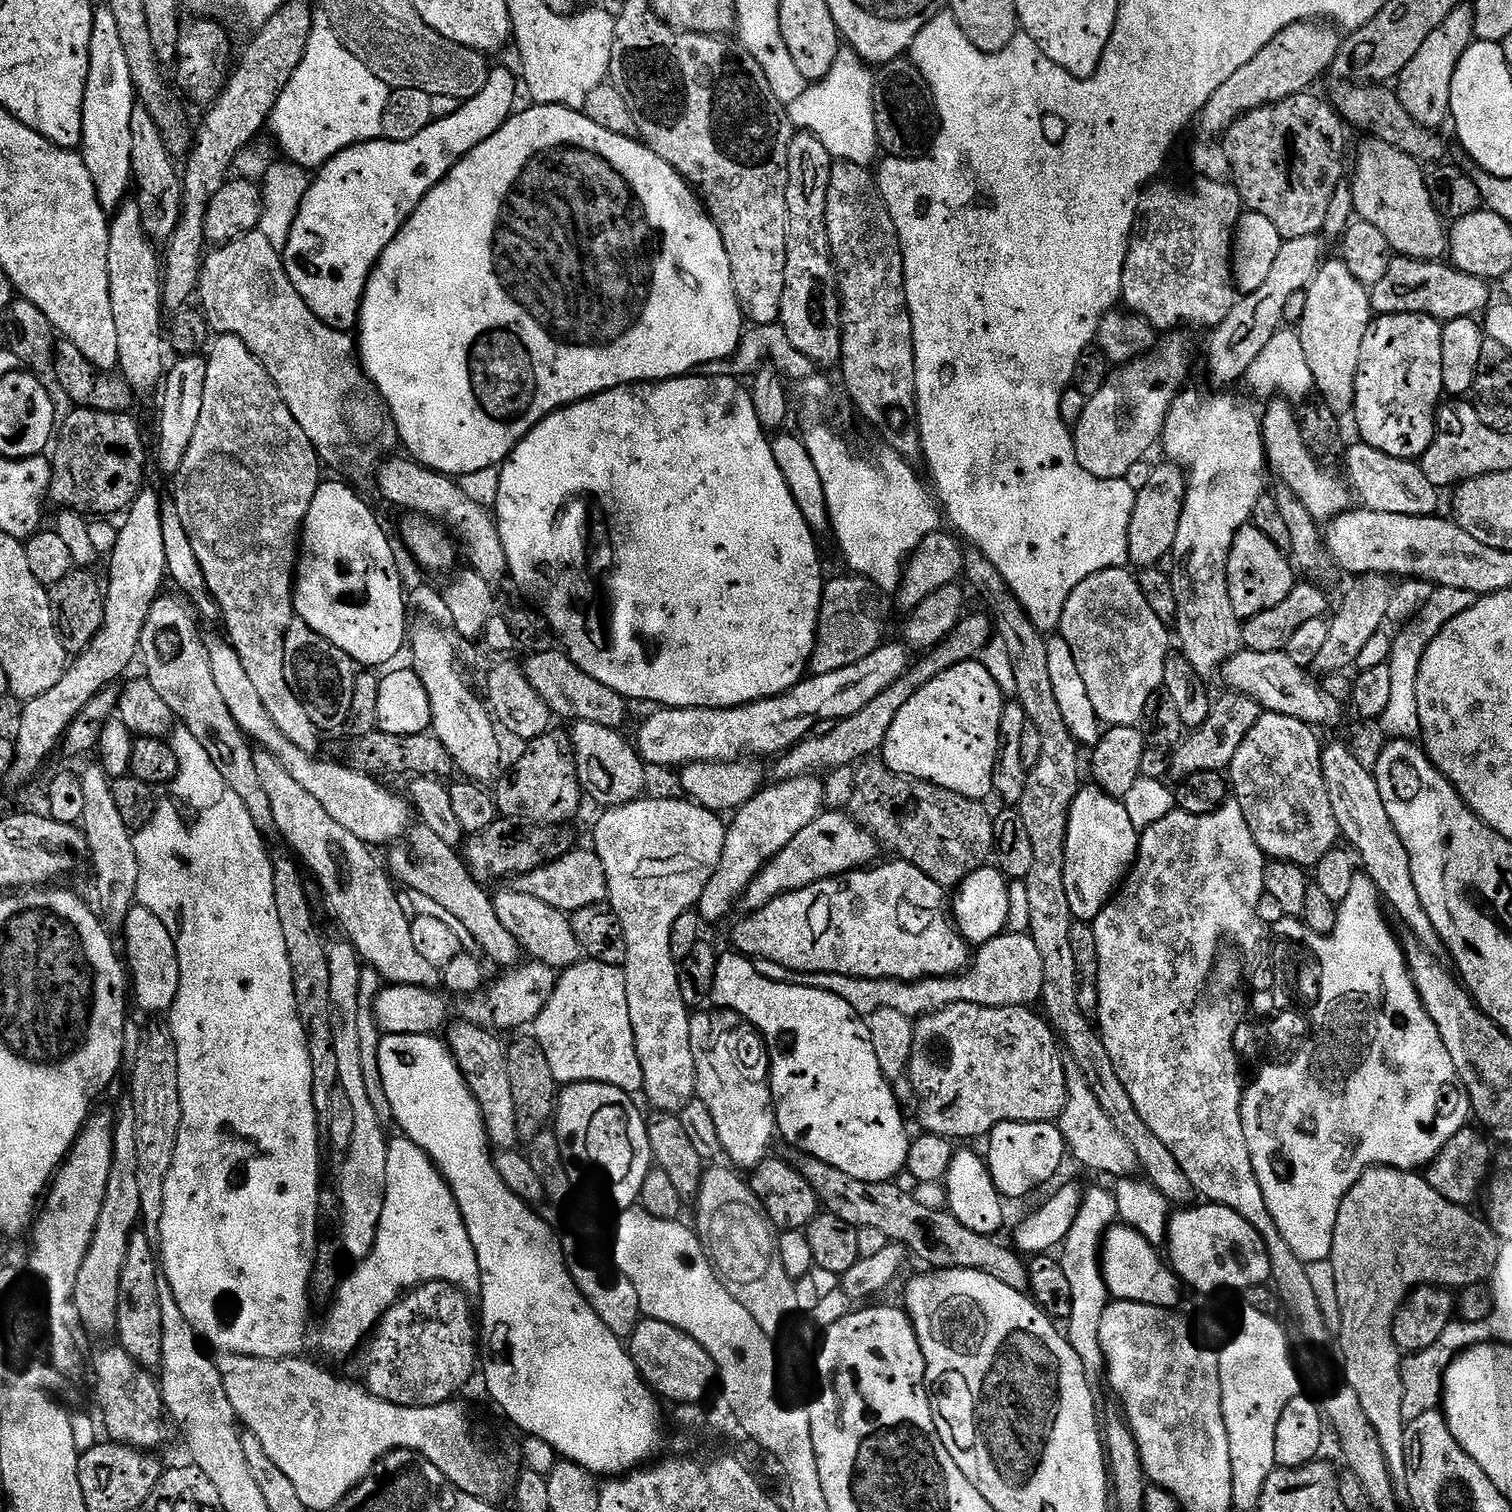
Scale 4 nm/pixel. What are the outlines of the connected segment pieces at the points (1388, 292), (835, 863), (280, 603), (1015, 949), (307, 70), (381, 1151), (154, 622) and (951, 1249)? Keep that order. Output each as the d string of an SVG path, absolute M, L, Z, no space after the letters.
M1397 255L1390 262L1390 270L1370 289L1370 295L1373 313L1381 316L1422 314L1447 322L1454 318L1479 317L1493 299L1488 288L1491 288L1489 281L1453 268L1451 263Z
M824 810L810 826L799 831L785 849L764 865L744 892L742 904L748 912L757 912L783 892L802 890L814 882L841 876L843 872L867 869L877 859L875 856L879 852L882 852L882 848L876 837L864 831L862 825L857 824L847 811Z
M217 335L215 340L211 345L212 353L210 353L210 348L206 356L208 369L206 370L206 394L202 394L202 414L198 418L198 427L194 429L190 450L186 450L186 458L182 458L180 471L174 477L174 483L176 483L174 503L178 506L178 515L182 517L182 526L186 526L186 535L190 537L190 542L194 545L194 554L202 566L202 574L206 574L206 586L220 607L220 620L222 625L224 624L225 630L228 631L226 639L238 654L238 658L242 658L242 666L246 666L246 675L250 678L250 682L254 682L254 687L258 690L258 698L262 698L262 706L266 710L266 714L270 714L270 718L274 720L274 726L278 726L278 730L282 730L284 737L290 742L294 742L294 746L298 746L303 752L316 754L319 753L322 733L314 726L314 722L310 722L310 714L306 714L306 706L302 706L302 702L298 702L294 690L290 690L290 682L286 682L284 639L286 630L294 619L294 577L298 563L298 545L302 540L304 519L310 510L310 502L314 502L314 494L322 483L322 475L320 476L322 461L317 456L316 447L310 442L310 438L306 438L302 426L298 426L294 414L290 414L290 406L286 406L286 402L282 402L282 394L278 394L278 386L274 386L270 374L266 374L262 362L258 362L258 358L254 358L254 354L248 349L246 342L242 342L242 338L237 336Z
M1011 930L979 945L963 972L955 976L927 976L924 980L867 980L829 972L809 972L809 985L838 994L862 1017L890 1008L911 1013L913 1017L929 1016L951 1004L977 1004L987 1008L1032 1006L1042 994L1042 958L1031 936Z
M320 18L313 23L306 54L286 90L282 90L270 117L270 132L272 128L277 142L296 163L273 161L262 179L263 206L257 231L269 239L274 250L282 254L289 244L294 219L311 184L310 174L303 168L318 170L342 150L381 139L389 91L388 85L346 50L328 20Z
M340 938L337 944L329 943L330 964L330 1010L332 1011L332 1033L334 1054L338 1057L338 1087L350 1098L354 1110L354 1135L350 1146L343 1153L344 1165L340 1168L340 1229L342 1248L353 1256L353 1261L365 1260L378 1238L378 1226L382 1222L382 1206L386 1206L388 1185L388 1142L389 1133L384 1133L385 1121L378 1118L378 1110L370 1102L366 1091L366 1077L362 1075L360 1040L358 1039L358 982L362 961L356 954L356 947L347 939Z
M162 594L154 602L150 618L142 630L139 655L144 656L146 679L154 690L170 706L173 717L210 754L210 762L218 766L218 774L226 778L226 786L246 802L246 810L250 810L250 818L254 818L254 826L258 826L261 834L276 832L274 813L270 810L270 798L266 798L262 790L262 782L258 779L258 770L254 770L253 747L248 738L234 722L234 714L226 707L218 686L214 682L214 670L210 670L210 654L205 637L200 637L196 629L197 619L189 607L181 600L175 600L168 594Z
M801 1155L799 1159L802 1178L810 1182L823 1207L831 1215L842 1218L842 1222L850 1222L850 1226L859 1229L879 1230L881 1234L886 1234L889 1242L904 1245L915 1259L917 1256L929 1269L978 1270L982 1274L990 1274L990 1278L998 1278L998 1282L1014 1290L1028 1292L1025 1257L1009 1245L1008 1249L1006 1245L999 1244L995 1235L976 1234L969 1227L962 1226L948 1210L931 1208L918 1202L915 1196L906 1194L906 1190L898 1190L894 1182L862 1182L813 1156Z

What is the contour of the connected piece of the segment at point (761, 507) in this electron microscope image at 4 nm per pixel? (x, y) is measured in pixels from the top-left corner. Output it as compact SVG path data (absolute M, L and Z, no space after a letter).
M704 374L677 376L674 380L659 382L623 384L597 396L579 400L577 404L567 404L565 408L559 408L557 412L549 414L541 424L534 426L526 433L524 439L517 444L515 450L510 453L500 468L498 502L494 509L494 515L498 534L502 538L502 550L506 550L506 562L511 583L516 583L533 600L531 603L548 620L549 626L555 633L555 639L560 644L564 643L563 651L579 668L586 670L586 674L590 674L590 678L598 678L598 682L602 682L602 686L610 686L610 690L614 690L629 702L649 700L650 703L656 704L652 706L666 708L737 708L743 704L758 702L788 692L795 684L805 679L816 645L820 603L824 593L826 575L824 576L824 568L820 565L820 552L816 549L817 533L812 531L806 518L802 518L802 510L798 510L798 502L794 502L794 498L790 494L790 486L786 486L786 478L782 478L782 470L778 470L778 462L774 462L772 445L765 428L758 422L758 414L754 410L751 391L745 385L743 388L738 381L731 380L728 376L700 375Z

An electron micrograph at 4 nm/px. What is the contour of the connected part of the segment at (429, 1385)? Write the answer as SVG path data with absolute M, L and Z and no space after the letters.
M435 1280L429 1284L422 1284L418 1288L412 1289L411 1292L403 1295L397 1300L396 1305L388 1311L385 1316L380 1319L380 1323L376 1326L376 1331L372 1333L370 1339L359 1349L360 1356L360 1376L363 1387L367 1388L373 1396L388 1400L392 1404L398 1406L406 1406L407 1408L425 1408L426 1406L438 1406L439 1404L449 1403L464 1387L468 1384L468 1379L478 1372L478 1324L474 1319L474 1308L468 1305L468 1300L461 1289L455 1288L452 1284L443 1284Z

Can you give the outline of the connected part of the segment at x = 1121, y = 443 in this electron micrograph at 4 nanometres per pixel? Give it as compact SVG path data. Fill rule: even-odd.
M1168 334L1152 351L1137 356L1129 364L1113 367L1102 390L1088 397L1086 410L1074 426L1072 441L1076 447L1078 466L1099 480L1123 480L1134 462L1145 459L1161 439L1164 422L1172 403L1180 395L1192 368L1192 352L1188 340L1180 334Z

